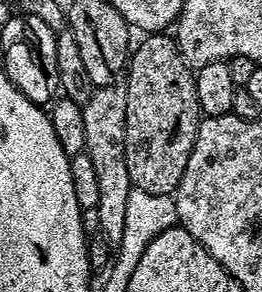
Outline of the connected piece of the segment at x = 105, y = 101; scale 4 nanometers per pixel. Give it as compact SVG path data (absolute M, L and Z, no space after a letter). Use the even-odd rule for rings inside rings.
M101 87L93 90L92 99L89 103L83 104L84 112L82 121L86 121L86 145L83 154L90 157L94 165L96 176L98 176L98 217L102 220L100 234L106 237L106 241L113 245L118 245L122 241L122 228L126 221L126 197L130 197L132 192L132 182L130 172L126 170L126 97L123 90L113 89L112 87Z

